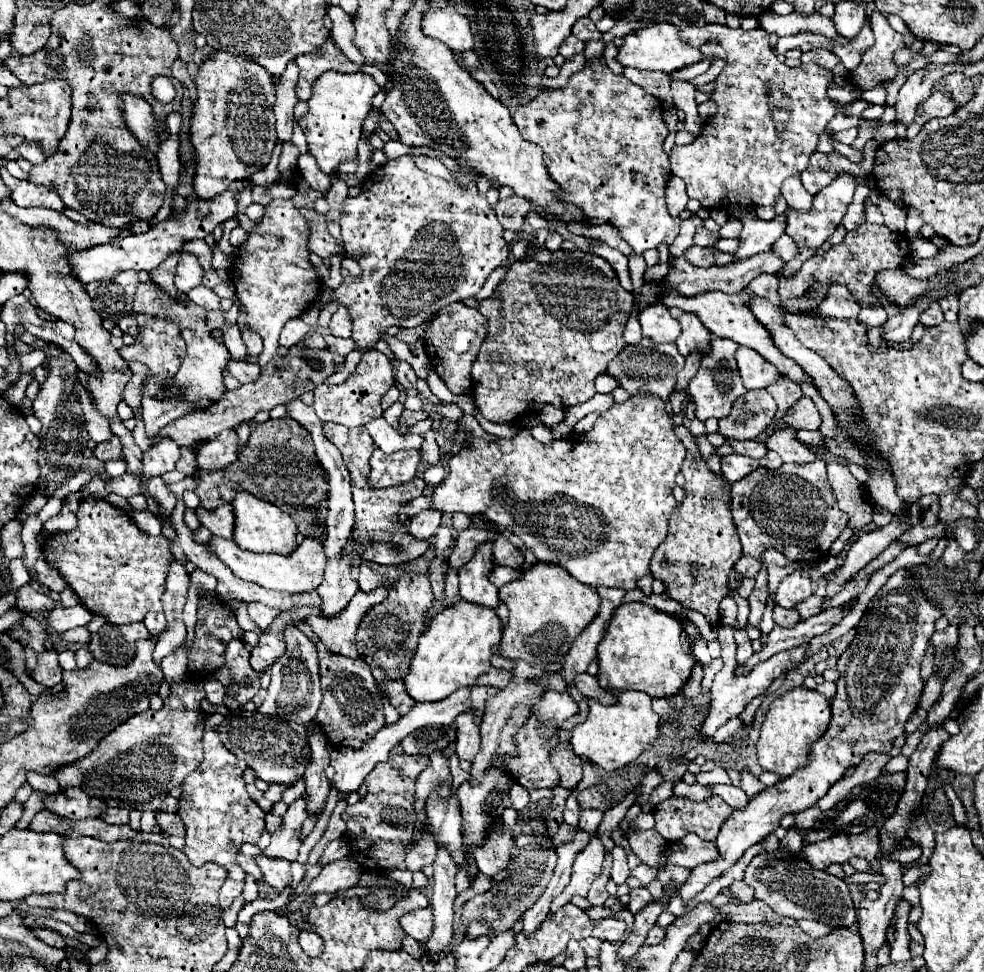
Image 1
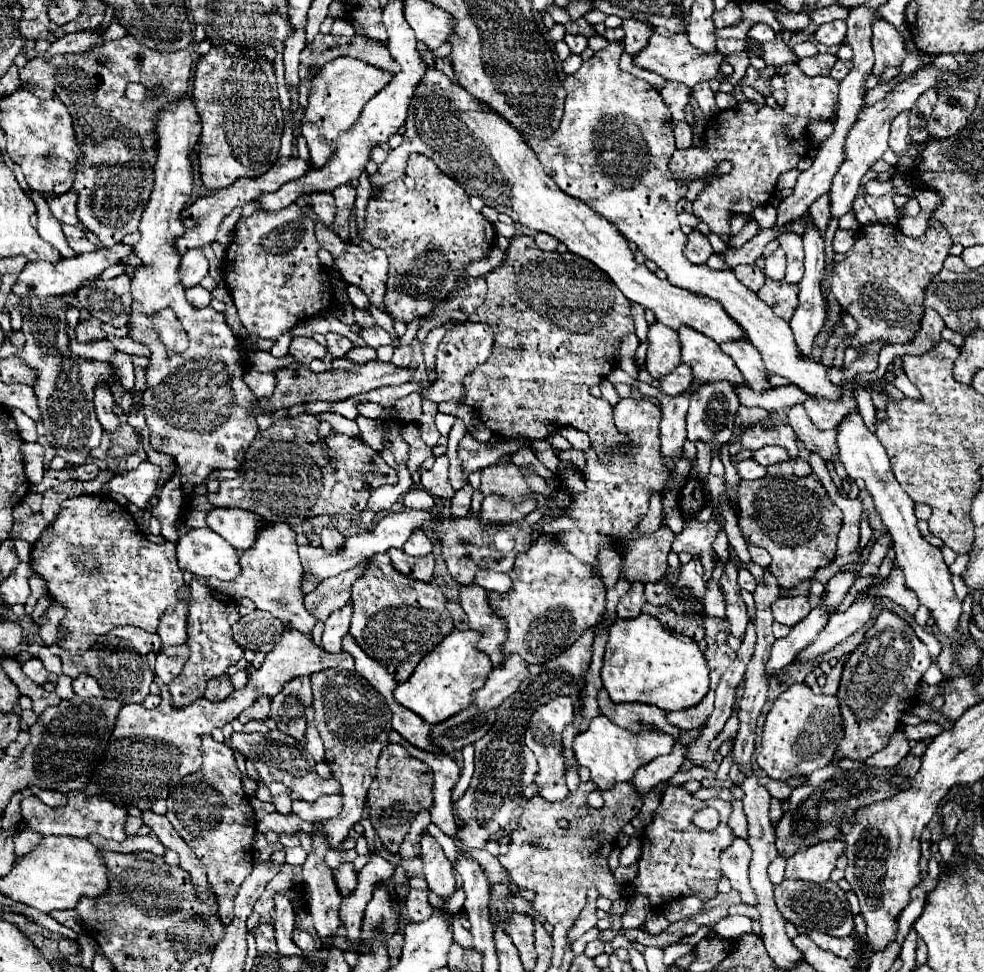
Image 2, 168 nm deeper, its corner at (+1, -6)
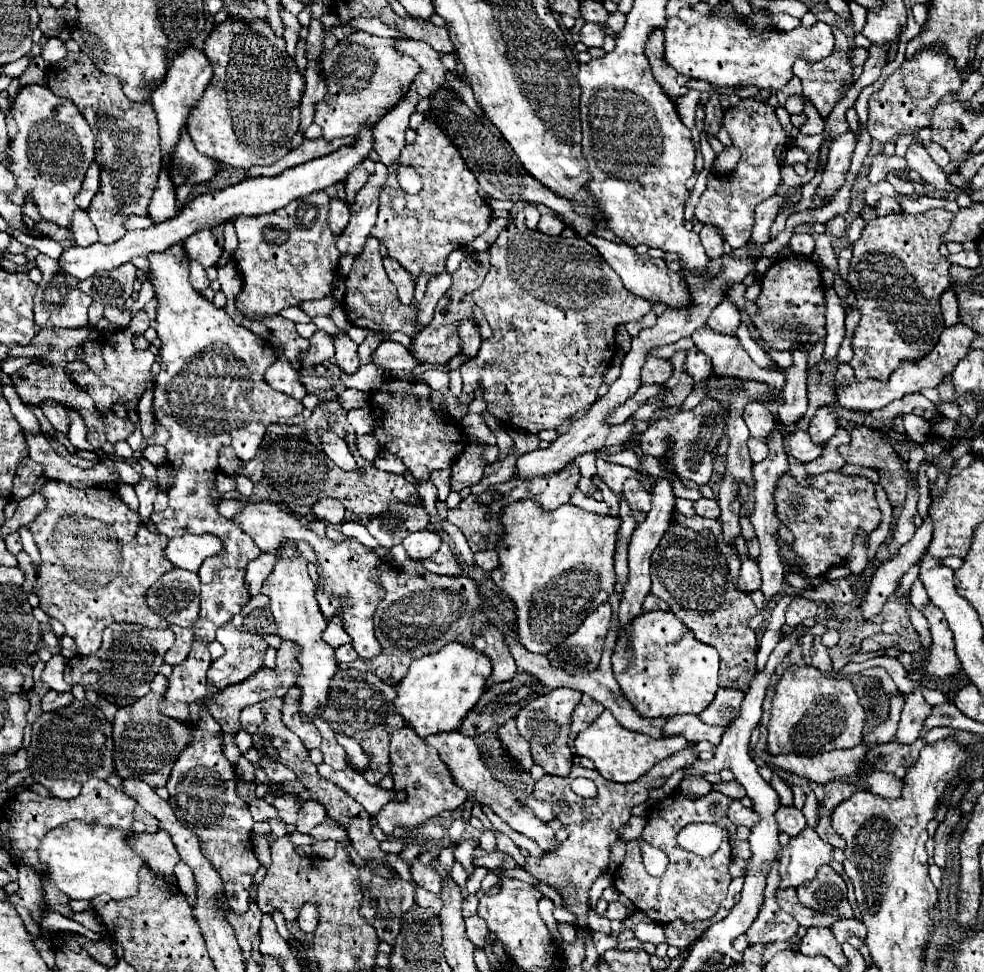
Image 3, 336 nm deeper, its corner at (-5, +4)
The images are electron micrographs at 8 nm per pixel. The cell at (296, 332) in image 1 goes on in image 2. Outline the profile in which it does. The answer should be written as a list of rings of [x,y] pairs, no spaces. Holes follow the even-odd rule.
[[[294,338],[290,344],[290,354],[300,362],[302,366],[308,366],[312,360],[324,360],[326,356],[326,346],[318,344],[312,338]]]

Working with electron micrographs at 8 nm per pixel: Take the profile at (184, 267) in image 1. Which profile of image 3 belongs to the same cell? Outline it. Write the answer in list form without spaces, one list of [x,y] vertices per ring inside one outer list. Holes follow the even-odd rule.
[[[208,228],[204,232],[196,232],[196,236],[188,236],[188,240],[184,240],[184,246],[190,260],[196,260],[204,268],[216,266],[222,256],[222,246]]]

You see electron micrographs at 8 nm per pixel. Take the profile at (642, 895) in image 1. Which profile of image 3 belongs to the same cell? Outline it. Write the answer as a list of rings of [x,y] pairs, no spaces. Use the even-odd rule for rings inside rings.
[[[714,918],[710,920],[696,920],[696,922],[684,922],[684,920],[674,920],[674,922],[668,922],[664,924],[664,936],[666,936],[666,942],[670,946],[676,946],[680,950],[684,950],[684,946],[694,938],[698,936],[700,932],[704,932],[706,928],[710,928],[714,922]]]

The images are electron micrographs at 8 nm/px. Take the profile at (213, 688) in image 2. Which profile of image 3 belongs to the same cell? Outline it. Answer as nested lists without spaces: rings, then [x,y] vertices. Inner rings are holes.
[[[224,624],[218,628],[216,640],[226,648],[226,654],[214,660],[208,670],[208,684],[214,688],[222,690],[230,684],[238,684],[264,666],[262,654],[268,644],[260,636],[234,624]]]

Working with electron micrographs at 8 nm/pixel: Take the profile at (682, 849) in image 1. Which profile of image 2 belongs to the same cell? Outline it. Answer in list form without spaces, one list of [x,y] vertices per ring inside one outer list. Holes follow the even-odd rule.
[[[734,838],[732,846],[728,846],[722,854],[722,874],[732,882],[732,888],[742,894],[742,902],[756,906],[756,894],[748,882],[748,864],[752,858],[752,850],[742,838]]]

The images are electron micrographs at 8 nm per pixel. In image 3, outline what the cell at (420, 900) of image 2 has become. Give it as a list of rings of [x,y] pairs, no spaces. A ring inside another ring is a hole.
[[[414,862],[412,864],[412,878],[418,886],[422,886],[424,890],[432,892],[432,894],[440,894],[440,876],[430,868],[430,866],[424,866],[420,862]]]

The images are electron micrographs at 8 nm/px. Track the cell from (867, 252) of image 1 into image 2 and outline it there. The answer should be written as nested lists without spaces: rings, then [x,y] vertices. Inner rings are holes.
[[[932,222],[920,238],[908,238],[898,226],[884,224],[862,226],[860,232],[846,260],[834,266],[830,278],[834,298],[858,322],[850,346],[864,352],[864,346],[878,340],[884,344],[910,344],[924,316],[924,292],[950,252],[950,234],[940,222]]]

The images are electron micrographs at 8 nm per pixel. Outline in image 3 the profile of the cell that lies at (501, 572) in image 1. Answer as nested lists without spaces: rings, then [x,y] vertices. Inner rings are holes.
[[[478,552],[478,554],[474,554],[474,560],[476,560],[476,564],[478,564],[482,570],[486,570],[486,572],[492,572],[492,570],[498,568],[498,564],[500,564],[496,552]]]

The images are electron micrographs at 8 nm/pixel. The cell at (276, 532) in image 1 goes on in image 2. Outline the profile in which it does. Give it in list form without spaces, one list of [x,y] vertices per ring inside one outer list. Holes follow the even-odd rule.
[[[286,524],[266,526],[258,534],[256,544],[242,554],[242,558],[240,558],[242,572],[238,574],[238,578],[225,582],[209,577],[207,582],[214,590],[222,590],[222,594],[228,594],[234,600],[250,598],[258,610],[270,612],[274,618],[278,618],[284,624],[284,628],[298,630],[298,632],[310,636],[312,628],[316,624],[316,618],[304,606],[304,594],[300,588],[302,564],[300,564],[300,556],[298,556],[298,544],[294,538],[296,538],[294,530]]]

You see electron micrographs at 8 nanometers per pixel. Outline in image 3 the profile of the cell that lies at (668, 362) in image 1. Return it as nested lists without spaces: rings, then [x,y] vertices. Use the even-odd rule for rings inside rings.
[[[692,348],[686,356],[686,364],[684,364],[688,376],[692,376],[696,382],[706,380],[712,374],[712,364],[708,360],[708,356],[704,356],[698,348]]]

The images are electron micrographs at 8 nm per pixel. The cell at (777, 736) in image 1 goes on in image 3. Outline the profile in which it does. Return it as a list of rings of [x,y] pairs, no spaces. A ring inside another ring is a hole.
[[[790,666],[782,680],[776,684],[776,694],[772,700],[772,718],[768,722],[768,754],[802,754],[802,756],[818,756],[824,752],[854,748],[862,742],[862,730],[866,724],[866,710],[860,706],[860,698],[854,692],[854,686],[846,678],[832,678],[818,672],[812,666]]]

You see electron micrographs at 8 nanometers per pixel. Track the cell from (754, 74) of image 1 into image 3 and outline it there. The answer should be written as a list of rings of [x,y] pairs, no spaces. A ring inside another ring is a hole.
[[[740,100],[736,108],[728,108],[722,118],[732,144],[742,152],[736,170],[728,176],[708,178],[708,186],[700,196],[696,206],[696,218],[702,224],[718,226],[724,240],[732,248],[740,248],[750,240],[754,226],[754,206],[775,195],[780,184],[780,160],[776,158],[776,148],[788,142],[786,132],[776,120],[774,108],[760,104],[756,100]]]

